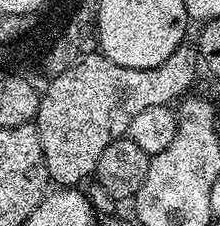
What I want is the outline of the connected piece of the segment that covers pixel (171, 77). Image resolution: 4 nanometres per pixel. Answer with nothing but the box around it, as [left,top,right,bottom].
[33,49,197,188]

